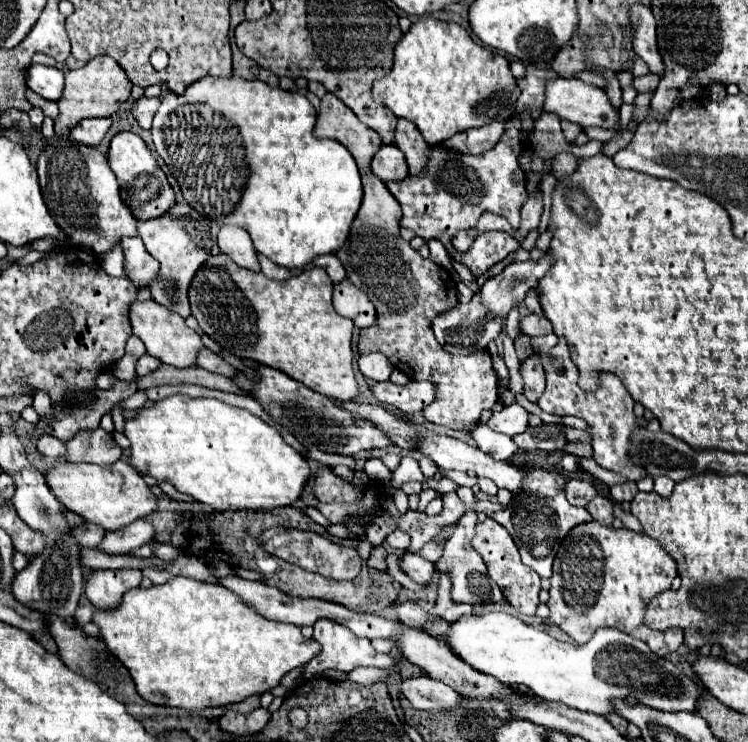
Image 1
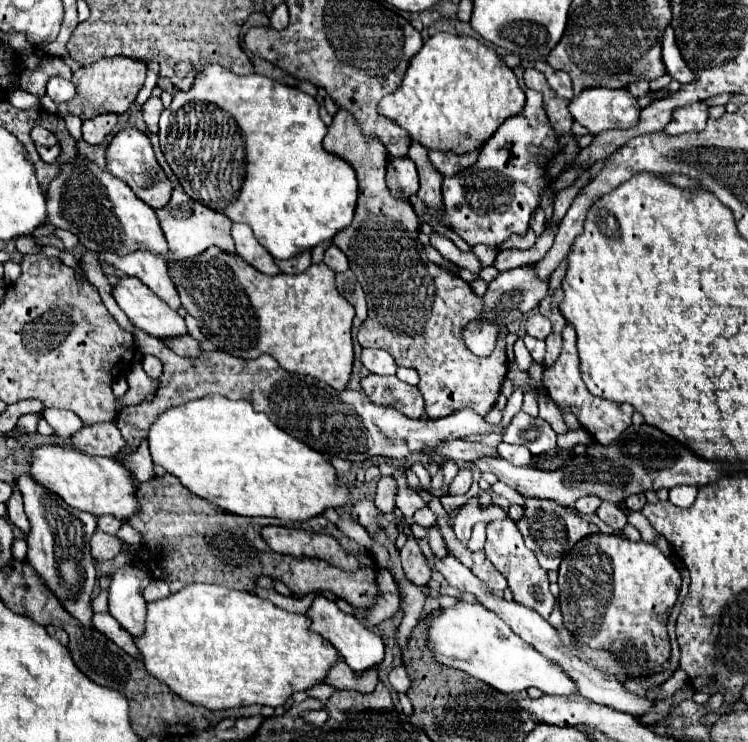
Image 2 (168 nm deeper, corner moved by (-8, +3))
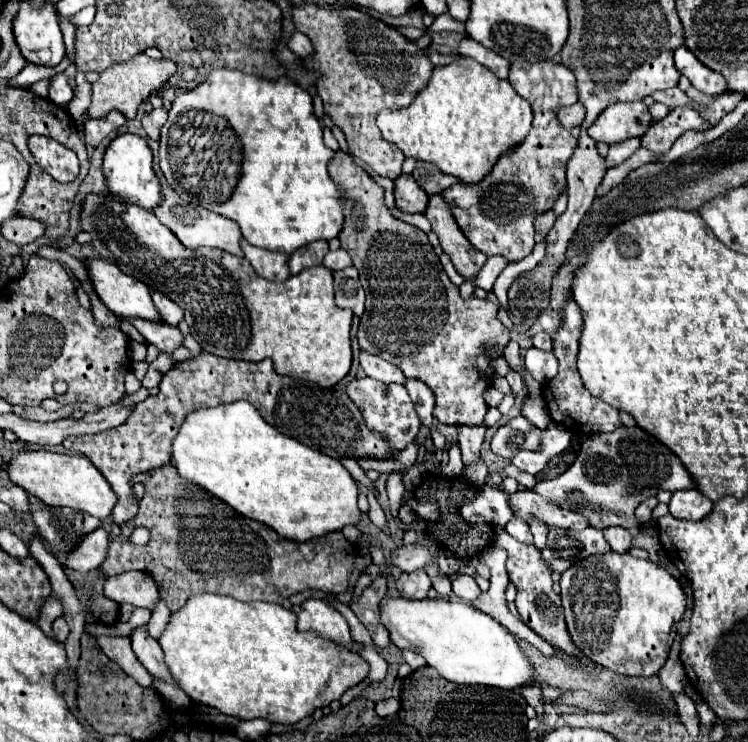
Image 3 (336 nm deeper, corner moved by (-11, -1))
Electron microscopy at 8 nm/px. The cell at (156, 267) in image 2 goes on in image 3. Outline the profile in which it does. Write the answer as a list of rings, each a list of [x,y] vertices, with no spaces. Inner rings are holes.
[[[152,290],[152,300],[154,300],[154,304],[166,324],[178,326],[184,320],[184,312],[180,312],[180,306],[176,302],[172,302],[168,296],[164,296],[162,292]]]

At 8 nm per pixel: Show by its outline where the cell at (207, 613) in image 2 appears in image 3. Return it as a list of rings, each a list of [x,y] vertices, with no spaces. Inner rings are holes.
[[[222,594],[190,596],[184,608],[170,614],[158,642],[172,678],[194,702],[242,720],[268,718],[276,724],[296,724],[316,708],[340,700],[350,686],[356,686],[368,674],[368,664],[362,656],[334,648],[332,642],[316,634],[298,632],[292,610],[270,602],[240,602]]]

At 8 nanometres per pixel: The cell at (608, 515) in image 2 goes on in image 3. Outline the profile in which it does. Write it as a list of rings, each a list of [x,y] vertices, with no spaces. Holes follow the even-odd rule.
[[[604,528],[604,536],[614,552],[626,552],[630,548],[630,532],[624,528]]]

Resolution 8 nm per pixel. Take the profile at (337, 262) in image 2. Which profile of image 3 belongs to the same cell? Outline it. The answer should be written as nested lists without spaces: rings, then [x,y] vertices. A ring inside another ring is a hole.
[[[338,248],[338,250],[326,254],[326,258],[324,258],[324,266],[336,272],[336,270],[342,270],[342,268],[352,266],[352,260],[350,260],[350,256],[348,256],[342,248]]]

